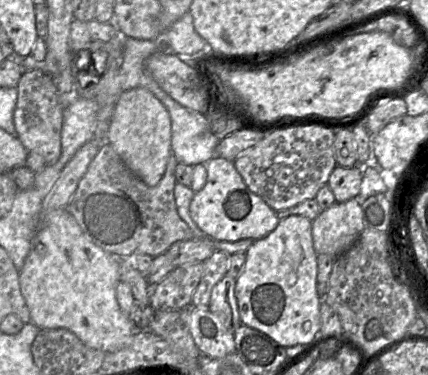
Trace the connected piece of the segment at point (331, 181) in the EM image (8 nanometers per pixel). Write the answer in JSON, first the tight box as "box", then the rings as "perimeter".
{"box":[328,166,363,203],"perimeter":[[[336,166],[328,179],[328,186],[338,203],[358,198],[363,179],[363,167]]]}

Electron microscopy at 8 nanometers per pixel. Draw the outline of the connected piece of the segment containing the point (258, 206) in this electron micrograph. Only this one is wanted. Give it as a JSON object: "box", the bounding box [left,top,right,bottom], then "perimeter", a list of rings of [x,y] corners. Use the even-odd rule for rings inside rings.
{"box":[189,157,280,242],"perimeter":[[[213,157],[206,163],[207,180],[204,187],[195,192],[189,206],[190,216],[197,226],[206,235],[215,241],[235,242],[241,239],[261,239],[271,233],[278,225],[280,219],[260,196],[253,193],[245,184],[243,178],[237,171],[234,161],[221,157]]]}

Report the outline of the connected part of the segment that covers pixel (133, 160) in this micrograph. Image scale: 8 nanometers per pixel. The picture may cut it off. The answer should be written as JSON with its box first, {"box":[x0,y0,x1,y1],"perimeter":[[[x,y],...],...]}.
{"box":[106,87,171,187],"perimeter":[[[136,87],[120,94],[106,140],[126,166],[150,187],[162,179],[171,152],[171,119],[164,104],[149,90]]]}

